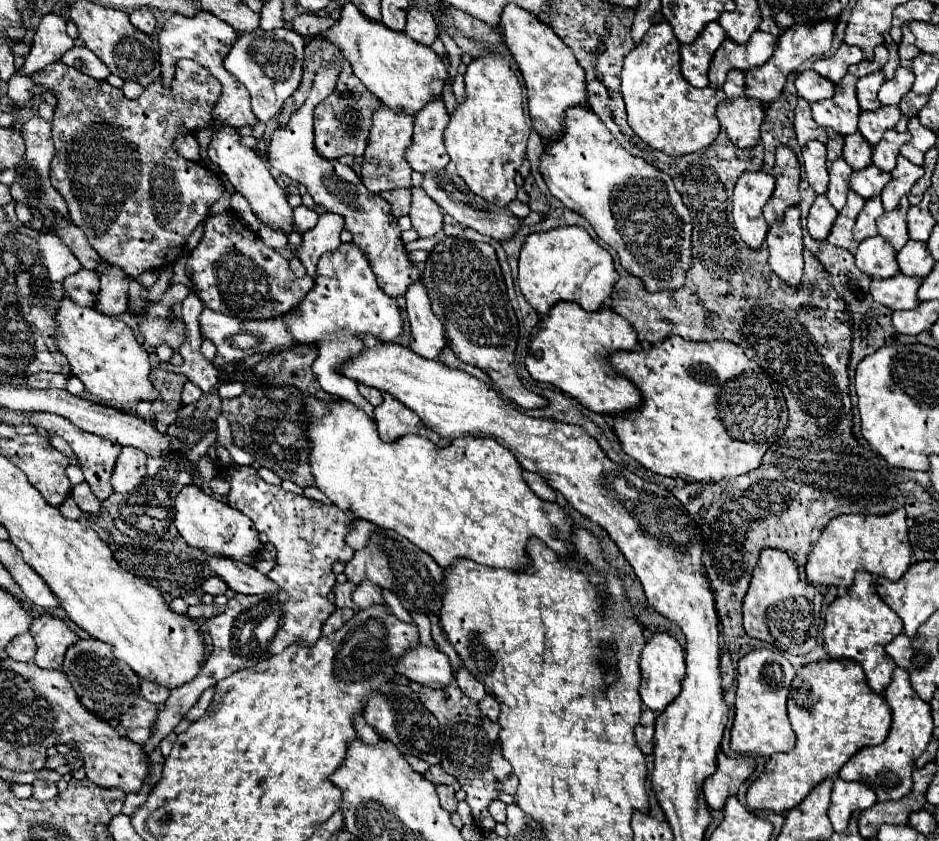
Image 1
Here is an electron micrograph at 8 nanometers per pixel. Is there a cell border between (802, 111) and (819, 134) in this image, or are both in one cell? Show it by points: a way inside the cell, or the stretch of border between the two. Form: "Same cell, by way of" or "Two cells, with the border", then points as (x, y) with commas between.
Same cell, by way of (807, 131)

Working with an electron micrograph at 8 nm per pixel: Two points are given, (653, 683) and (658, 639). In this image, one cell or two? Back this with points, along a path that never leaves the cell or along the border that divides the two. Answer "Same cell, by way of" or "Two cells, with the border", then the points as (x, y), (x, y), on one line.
Same cell, by way of (653, 673)

